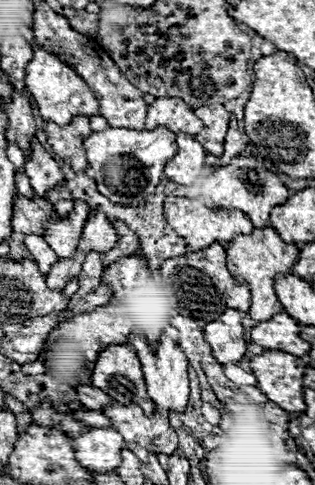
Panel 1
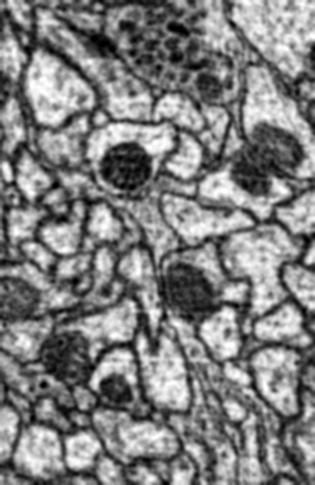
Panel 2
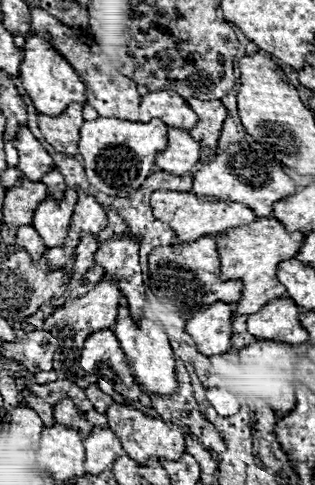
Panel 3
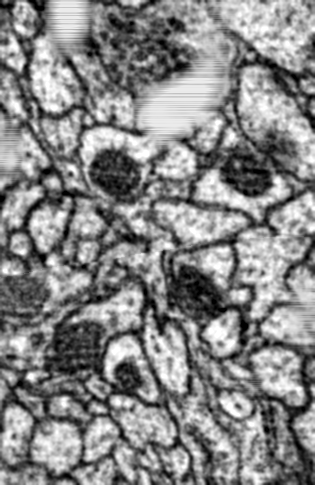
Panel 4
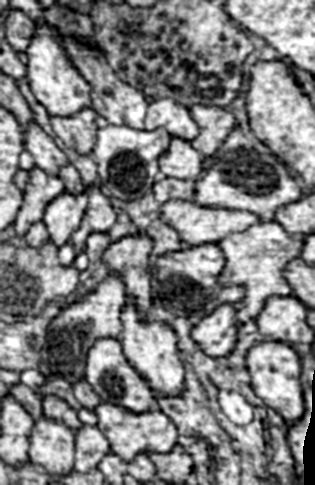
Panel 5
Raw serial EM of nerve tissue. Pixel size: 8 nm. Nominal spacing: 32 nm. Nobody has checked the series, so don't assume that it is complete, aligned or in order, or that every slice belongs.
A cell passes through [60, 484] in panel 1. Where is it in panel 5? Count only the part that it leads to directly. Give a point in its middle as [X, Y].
[52, 445]

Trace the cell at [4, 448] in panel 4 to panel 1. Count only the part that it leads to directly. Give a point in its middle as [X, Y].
[0, 440]

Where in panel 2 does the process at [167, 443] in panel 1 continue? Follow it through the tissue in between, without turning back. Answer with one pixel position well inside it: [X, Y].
[128, 439]

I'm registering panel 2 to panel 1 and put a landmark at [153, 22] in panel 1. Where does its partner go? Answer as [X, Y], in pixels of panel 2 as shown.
[169, 16]

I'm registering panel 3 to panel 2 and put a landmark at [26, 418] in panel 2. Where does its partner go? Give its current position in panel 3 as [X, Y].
[48, 424]

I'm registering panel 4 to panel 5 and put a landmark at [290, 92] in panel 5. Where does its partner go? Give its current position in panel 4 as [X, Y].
[274, 94]

